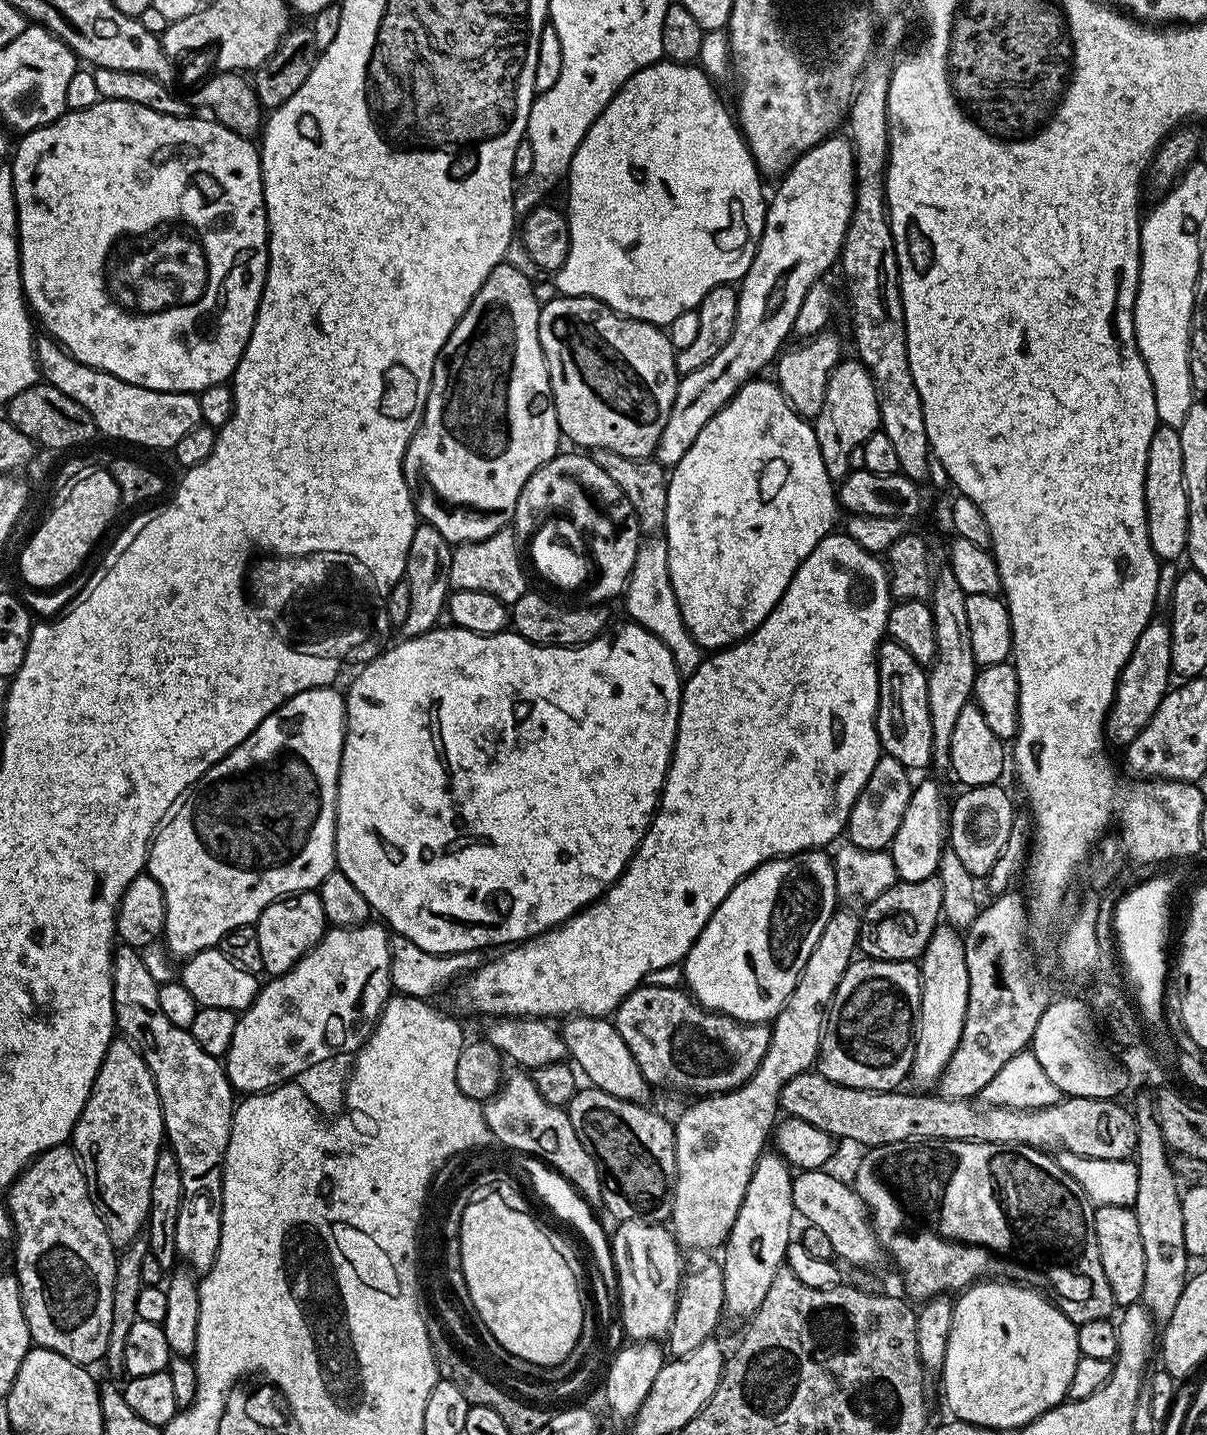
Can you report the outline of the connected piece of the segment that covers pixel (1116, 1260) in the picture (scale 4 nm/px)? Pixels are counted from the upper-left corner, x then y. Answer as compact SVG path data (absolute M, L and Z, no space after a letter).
M1101 1204L1090 1216L1090 1232L1098 1246L1102 1270L1106 1270L1106 1282L1114 1294L1117 1305L1135 1304L1143 1294L1146 1275L1146 1257L1143 1254L1141 1231L1138 1230L1138 1218L1131 1207Z

